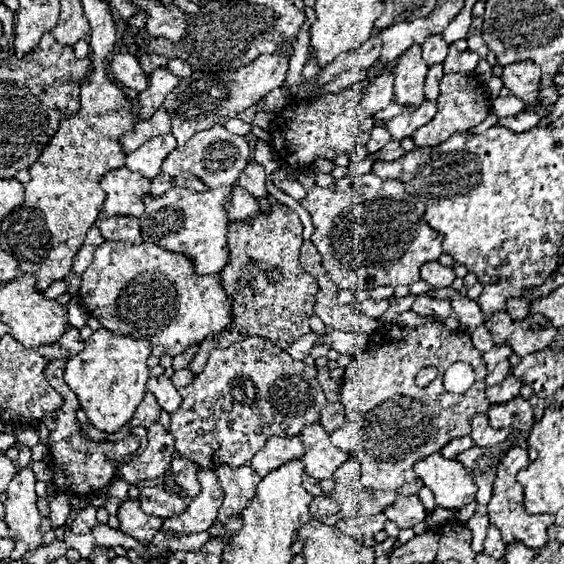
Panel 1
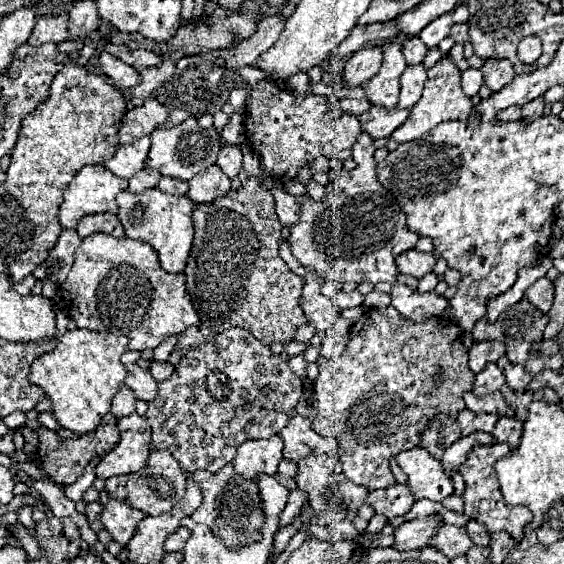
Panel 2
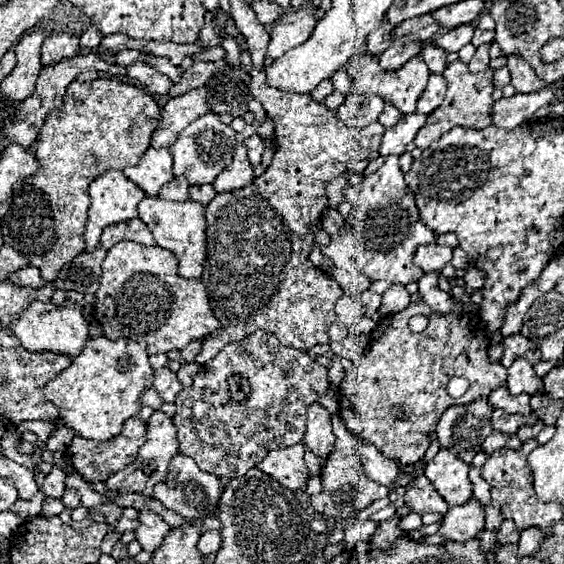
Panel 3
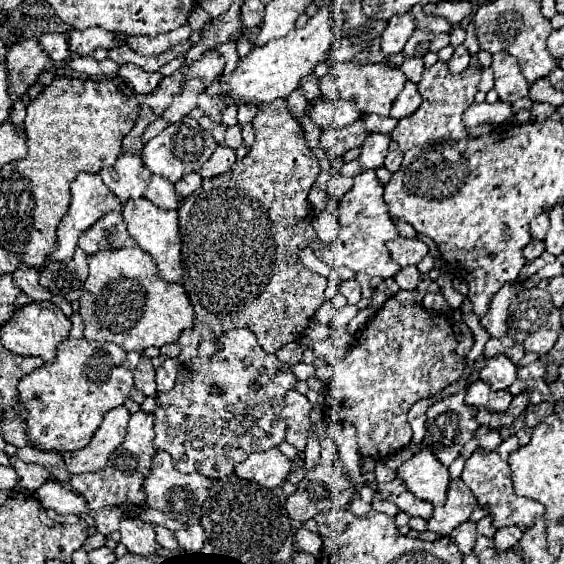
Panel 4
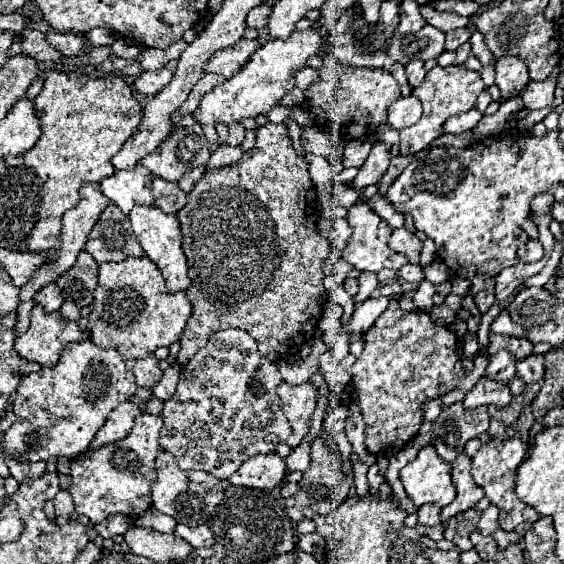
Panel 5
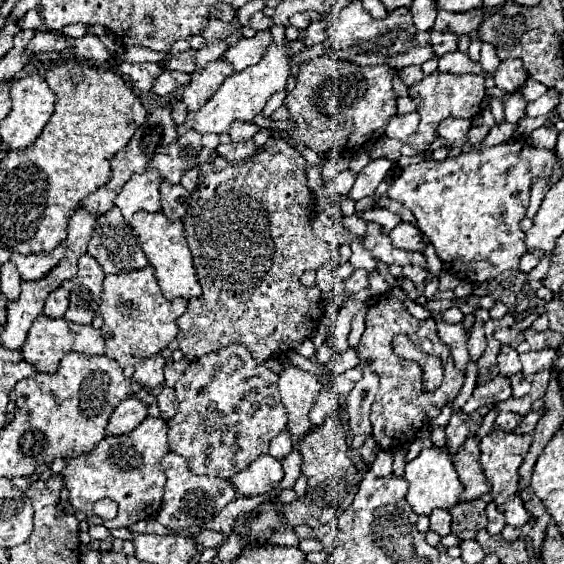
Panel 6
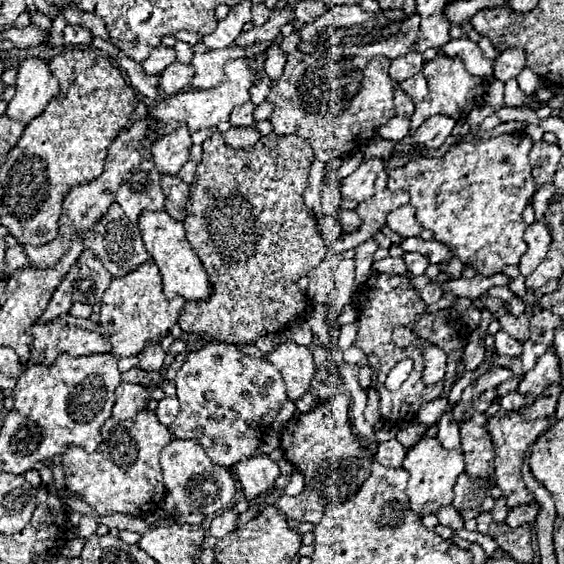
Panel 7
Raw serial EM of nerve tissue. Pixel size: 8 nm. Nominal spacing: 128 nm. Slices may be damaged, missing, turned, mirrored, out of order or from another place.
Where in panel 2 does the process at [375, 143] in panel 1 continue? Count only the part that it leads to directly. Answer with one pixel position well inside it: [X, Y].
[354, 236]

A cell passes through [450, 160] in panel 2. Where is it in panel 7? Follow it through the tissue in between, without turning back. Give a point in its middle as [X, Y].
[474, 199]

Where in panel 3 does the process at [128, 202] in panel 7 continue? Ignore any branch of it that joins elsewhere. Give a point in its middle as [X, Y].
[155, 172]

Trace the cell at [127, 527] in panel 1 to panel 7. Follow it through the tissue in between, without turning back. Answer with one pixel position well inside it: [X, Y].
[173, 547]

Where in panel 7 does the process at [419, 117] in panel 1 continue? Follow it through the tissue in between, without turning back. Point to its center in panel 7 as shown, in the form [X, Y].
[360, 187]

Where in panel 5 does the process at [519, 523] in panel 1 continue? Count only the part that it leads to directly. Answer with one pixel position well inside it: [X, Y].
[494, 467]

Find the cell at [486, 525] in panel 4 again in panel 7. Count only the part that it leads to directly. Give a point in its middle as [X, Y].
[499, 513]

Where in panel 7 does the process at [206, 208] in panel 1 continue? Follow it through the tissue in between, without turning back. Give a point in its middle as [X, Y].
[183, 275]

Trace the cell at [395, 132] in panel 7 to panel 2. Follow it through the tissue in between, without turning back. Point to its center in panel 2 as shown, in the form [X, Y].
[413, 79]

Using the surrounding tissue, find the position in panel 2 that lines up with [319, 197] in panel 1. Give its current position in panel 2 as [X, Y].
[296, 191]

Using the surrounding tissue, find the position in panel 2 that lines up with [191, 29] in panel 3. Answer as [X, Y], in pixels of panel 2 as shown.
[171, 26]

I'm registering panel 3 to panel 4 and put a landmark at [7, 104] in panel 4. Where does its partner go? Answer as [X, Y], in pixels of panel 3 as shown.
[28, 108]

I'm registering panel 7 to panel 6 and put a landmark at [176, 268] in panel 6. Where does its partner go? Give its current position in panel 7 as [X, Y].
[174, 258]

